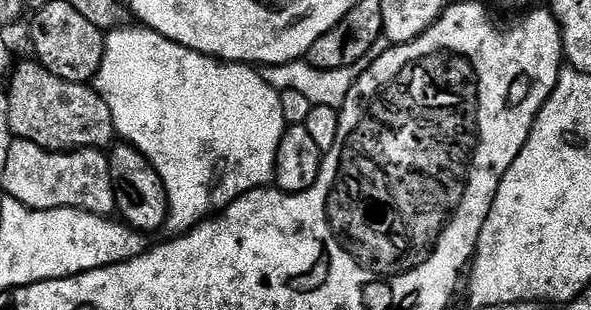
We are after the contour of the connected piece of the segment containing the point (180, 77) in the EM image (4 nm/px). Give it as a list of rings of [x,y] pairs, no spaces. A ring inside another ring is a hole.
[[[116,27],[106,34],[105,51],[93,87],[109,103],[115,132],[140,149],[161,175],[167,192],[166,228],[175,235],[206,221],[241,195],[270,186],[275,180],[277,151],[288,123],[281,115],[279,90],[265,83],[258,68],[220,61],[181,47],[146,27]]]

